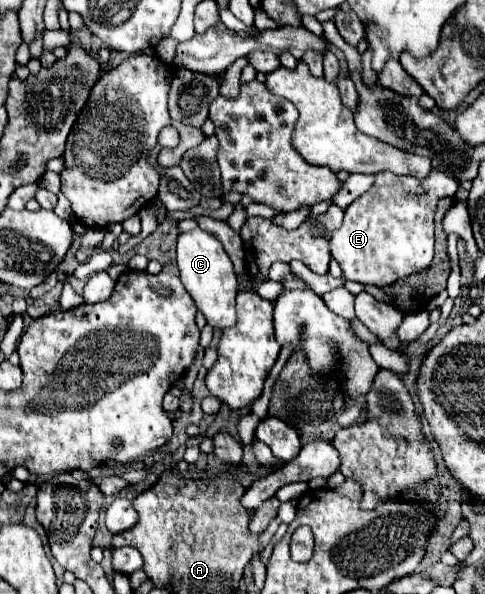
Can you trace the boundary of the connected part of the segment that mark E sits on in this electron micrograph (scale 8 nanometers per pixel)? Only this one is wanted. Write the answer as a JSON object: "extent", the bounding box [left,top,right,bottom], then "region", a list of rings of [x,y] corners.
{"extent":[330,170,458,288],"region":[[[432,170],[426,180],[416,180],[412,176],[396,176],[392,172],[378,172],[374,186],[344,210],[344,222],[330,238],[332,258],[336,258],[342,268],[342,284],[360,282],[360,284],[386,288],[404,276],[428,268],[434,258],[436,204],[444,196],[454,196],[456,190],[458,190],[458,182],[442,170]]]}

